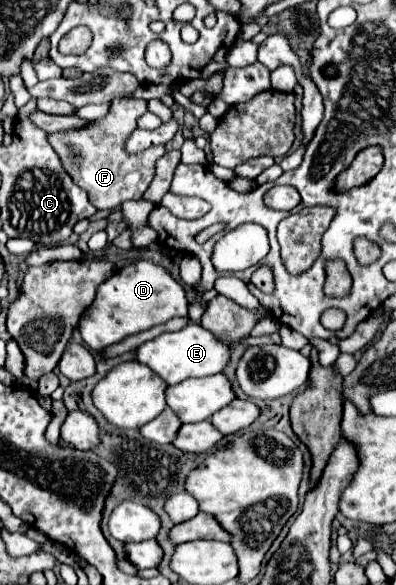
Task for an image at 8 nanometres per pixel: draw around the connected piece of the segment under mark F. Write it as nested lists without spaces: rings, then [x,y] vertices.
[[[117,98],[117,102],[111,102],[111,112],[103,120],[95,120],[91,122],[91,126],[81,130],[57,132],[49,138],[65,170],[71,174],[77,186],[89,192],[91,204],[99,210],[113,210],[121,206],[125,200],[139,200],[155,176],[155,162],[165,154],[163,146],[155,146],[133,156],[127,154],[123,148],[127,136],[137,128],[137,118],[145,110],[145,100]]]

